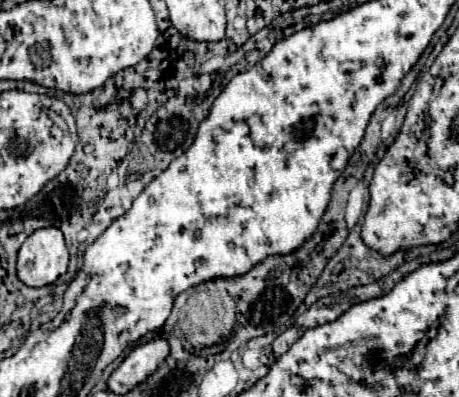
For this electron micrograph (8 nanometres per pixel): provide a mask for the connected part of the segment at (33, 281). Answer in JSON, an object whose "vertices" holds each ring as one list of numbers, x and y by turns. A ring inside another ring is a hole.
{"vertices":[[57,227,33,231,19,249,17,275,29,287,43,287,67,273,69,251]]}

